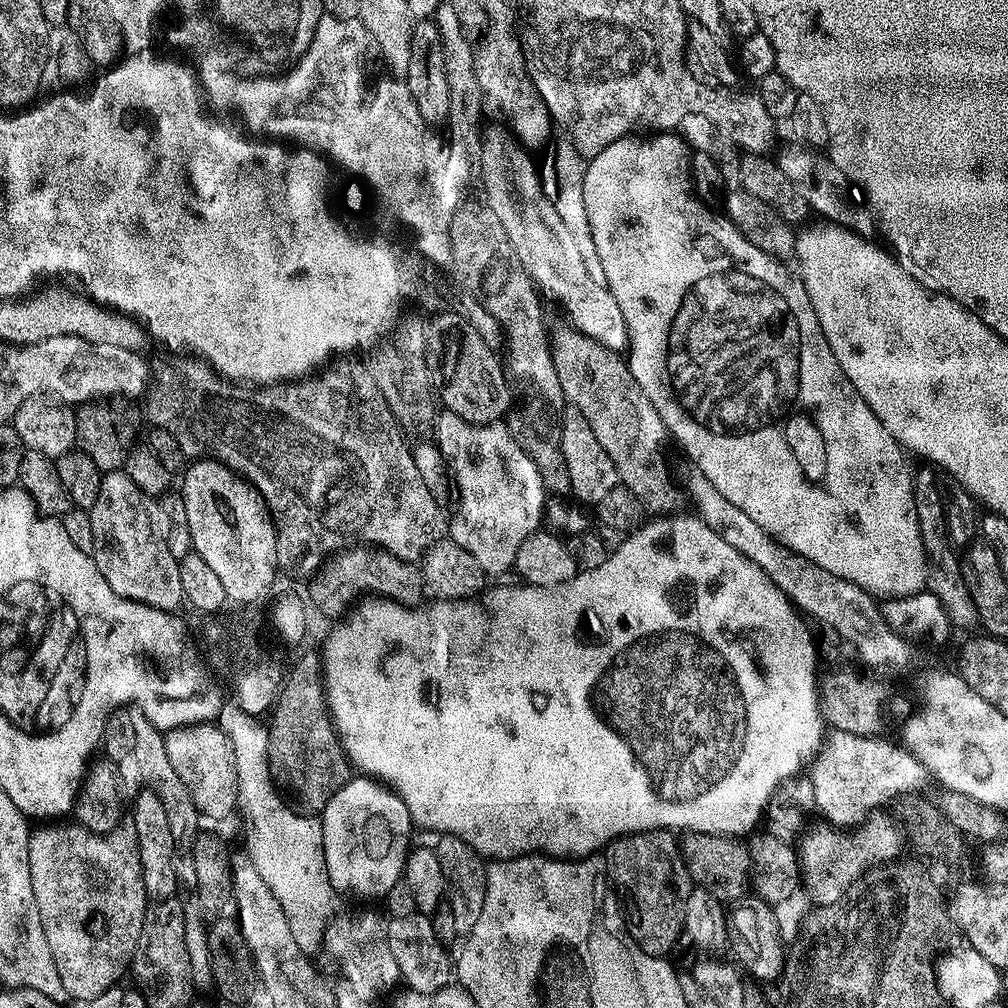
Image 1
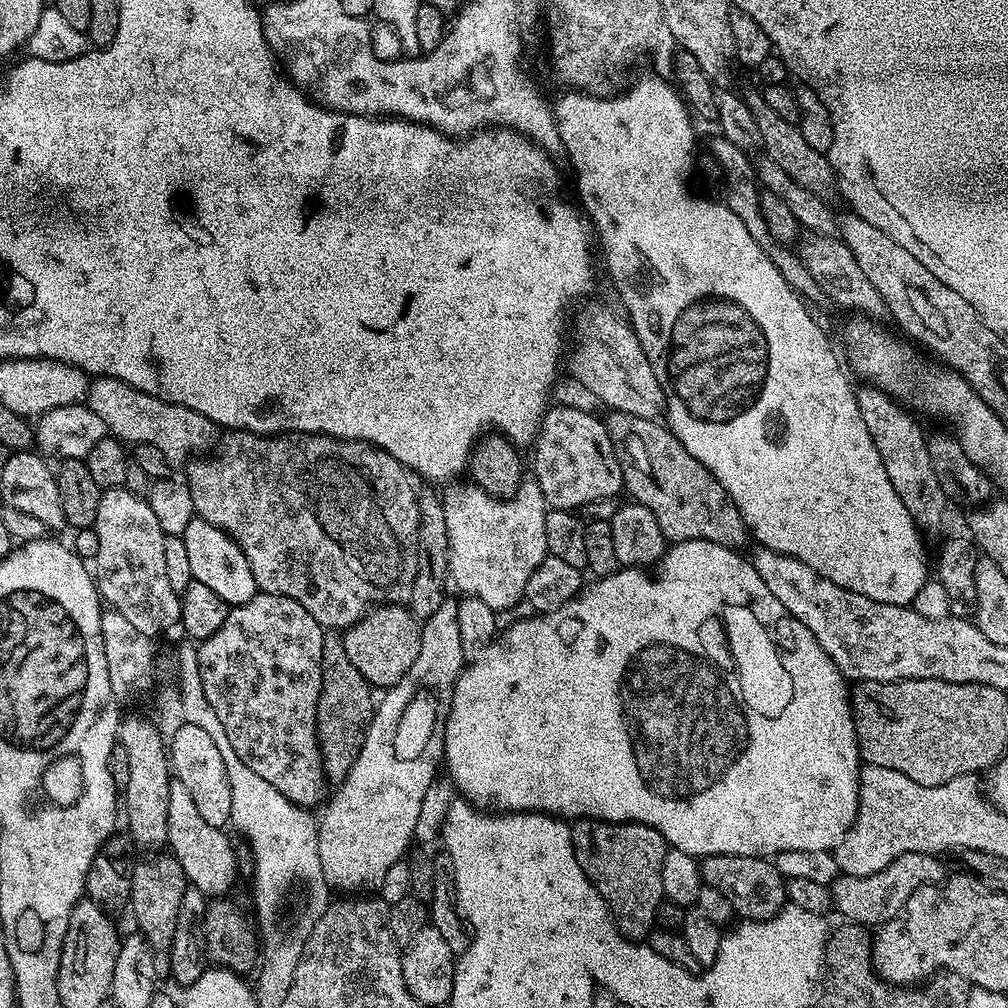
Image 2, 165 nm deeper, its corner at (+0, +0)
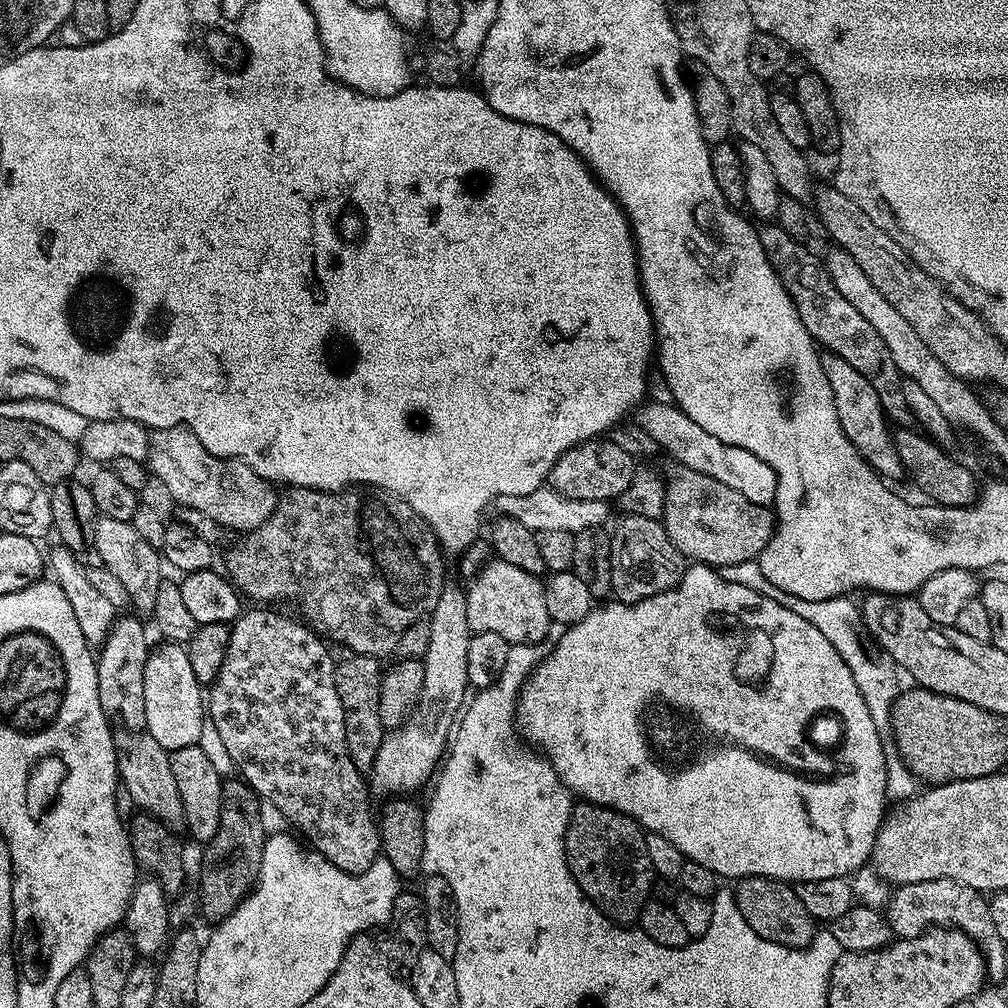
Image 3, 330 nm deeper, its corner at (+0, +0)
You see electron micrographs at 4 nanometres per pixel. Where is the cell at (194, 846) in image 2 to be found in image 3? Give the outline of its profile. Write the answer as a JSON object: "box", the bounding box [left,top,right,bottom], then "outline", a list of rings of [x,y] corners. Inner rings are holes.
{"box":[112,730,184,826],"outline":[[[116,730],[112,733],[116,747],[116,771],[119,783],[130,790],[130,798],[137,809],[149,816],[157,816],[169,826],[176,826],[184,819],[178,786],[170,771],[170,752],[164,749],[145,730]]]}

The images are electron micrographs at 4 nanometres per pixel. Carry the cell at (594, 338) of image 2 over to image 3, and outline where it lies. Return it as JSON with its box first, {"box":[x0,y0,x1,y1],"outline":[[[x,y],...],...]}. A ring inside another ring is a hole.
{"box":[639,403,777,505],"outline":[[[675,403],[648,404],[639,409],[640,428],[661,448],[672,455],[671,459],[682,466],[690,466],[690,470],[698,470],[698,474],[710,474],[712,478],[723,482],[729,488],[737,490],[752,504],[771,505],[776,498],[777,475],[766,462],[762,462],[756,454],[741,446],[730,446],[721,439],[714,438],[694,422]]]}

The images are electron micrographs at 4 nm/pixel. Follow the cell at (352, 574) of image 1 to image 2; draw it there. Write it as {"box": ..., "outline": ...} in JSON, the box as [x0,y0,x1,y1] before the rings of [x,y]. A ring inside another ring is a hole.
{"box":[343,604,422,690],"outline":[[[385,604],[365,612],[363,618],[343,633],[346,658],[354,662],[358,674],[366,678],[376,690],[394,687],[414,666],[418,650],[422,646],[421,621],[412,615],[412,609],[404,604]]]}

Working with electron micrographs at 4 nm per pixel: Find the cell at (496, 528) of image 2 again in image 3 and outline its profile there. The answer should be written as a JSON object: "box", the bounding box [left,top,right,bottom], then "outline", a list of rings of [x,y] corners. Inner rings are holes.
{"box":[466,558,550,645],"outline":[[[499,558],[489,559],[477,572],[480,573],[473,578],[472,585],[466,588],[466,622],[468,628],[473,633],[499,634],[508,640],[509,645],[540,644],[543,641],[543,636],[547,634],[548,628],[550,629],[544,580],[534,574],[526,574],[526,570],[520,570],[518,566],[512,566],[510,562]]]}

